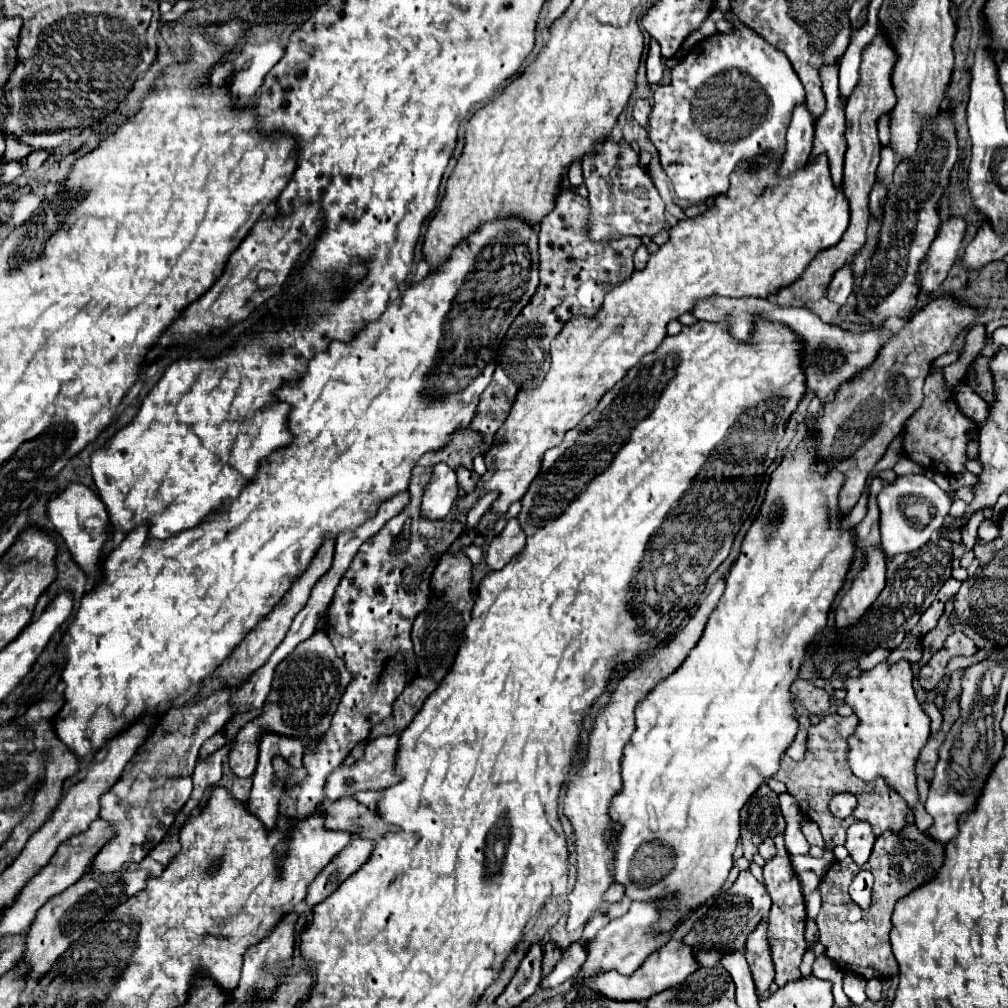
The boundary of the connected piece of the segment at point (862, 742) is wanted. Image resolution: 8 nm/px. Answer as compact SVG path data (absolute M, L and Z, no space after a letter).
M908 661L894 665L880 663L858 677L846 679L846 703L854 707L854 713L862 721L856 735L850 739L850 767L854 775L864 781L884 779L898 795L904 797L916 817L916 827L926 831L934 819L928 815L918 799L916 789L916 763L922 747L930 737L930 717L924 713L916 691L912 687L912 669Z

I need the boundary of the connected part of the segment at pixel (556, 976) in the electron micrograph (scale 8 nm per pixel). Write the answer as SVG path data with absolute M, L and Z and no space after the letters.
M584 941L572 943L570 949L564 951L562 959L556 963L554 971L544 977L544 981L542 981L540 987L542 987L542 989L556 989L556 987L562 985L566 979L572 979L574 975L580 973L586 957L588 957L588 943L584 943Z

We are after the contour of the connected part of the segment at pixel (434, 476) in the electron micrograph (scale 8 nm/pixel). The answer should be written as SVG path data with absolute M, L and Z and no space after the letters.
M446 463L432 467L430 481L424 485L420 517L422 519L448 519L458 499L456 473Z

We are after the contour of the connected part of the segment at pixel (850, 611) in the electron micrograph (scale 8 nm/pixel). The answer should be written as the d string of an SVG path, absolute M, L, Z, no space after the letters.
M864 547L860 551L868 555L866 567L858 573L850 591L846 591L836 609L836 625L842 629L856 625L868 613L868 609L872 607L872 603L878 599L878 595L886 585L884 553L872 547Z

